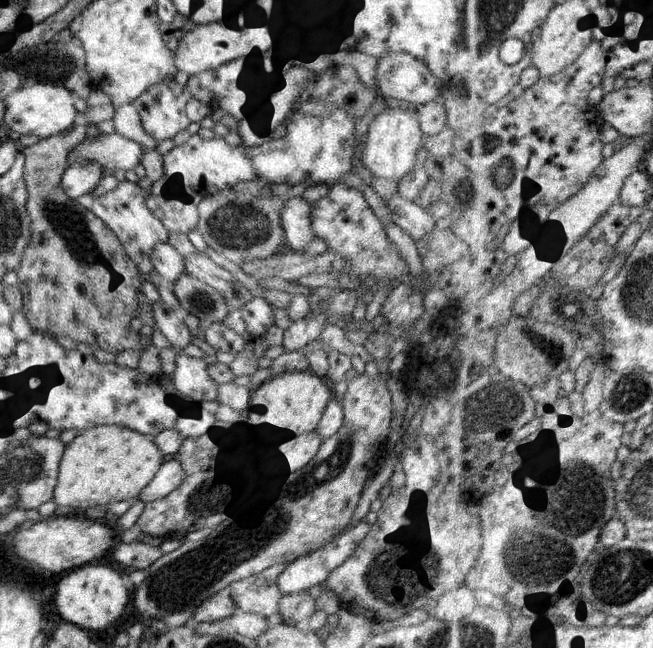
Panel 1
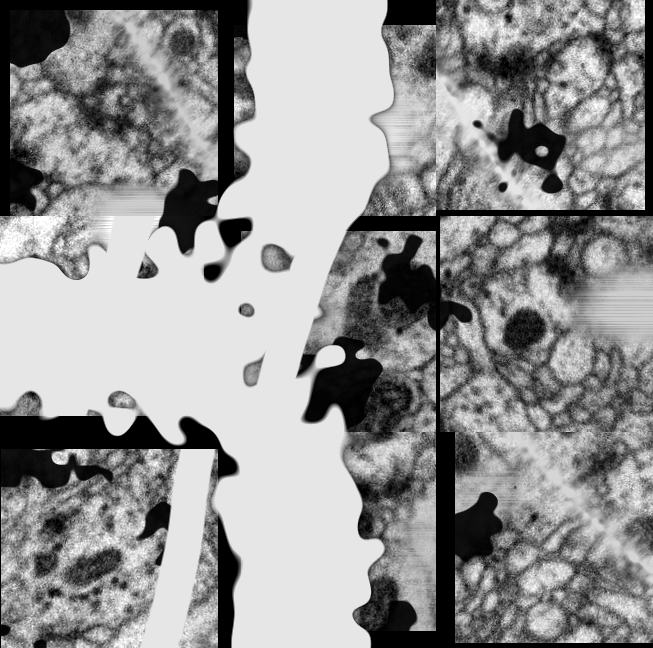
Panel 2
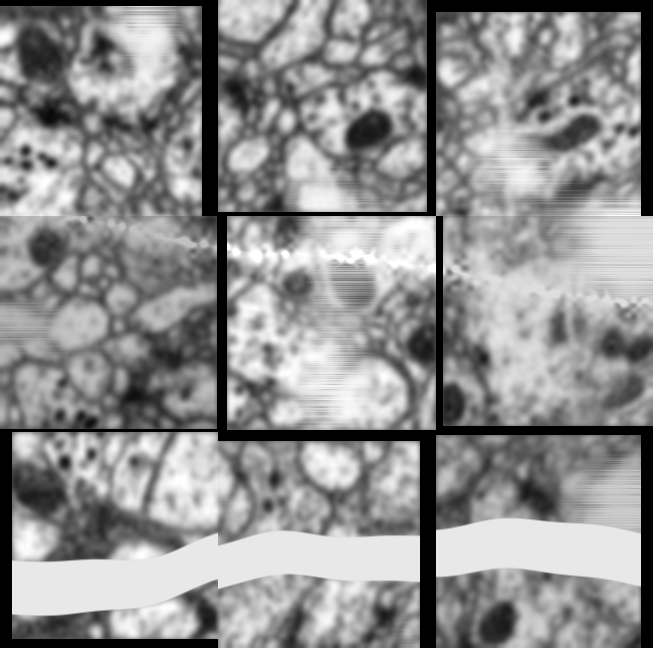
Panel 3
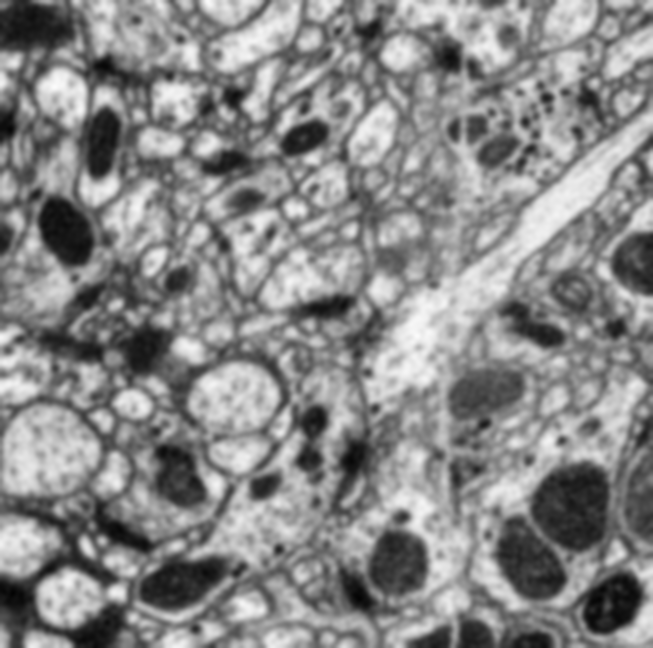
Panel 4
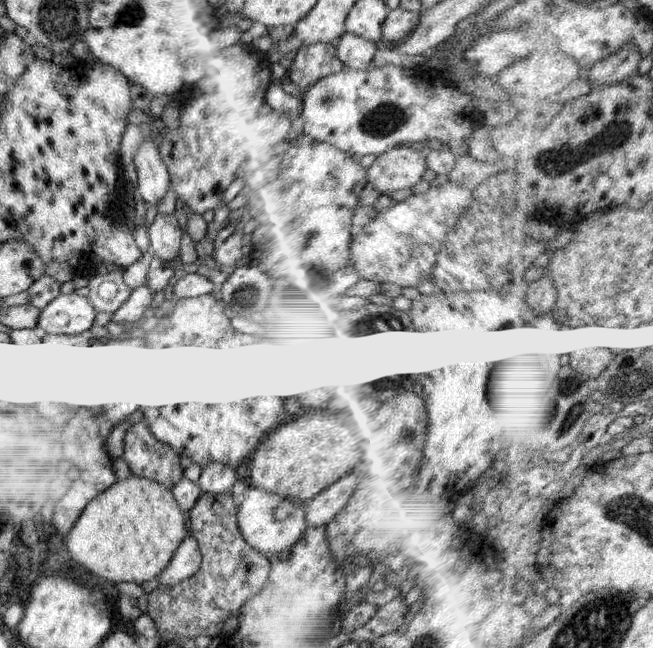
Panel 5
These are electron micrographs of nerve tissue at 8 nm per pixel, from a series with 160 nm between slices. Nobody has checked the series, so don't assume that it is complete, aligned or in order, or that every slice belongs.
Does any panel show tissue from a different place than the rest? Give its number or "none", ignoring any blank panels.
none

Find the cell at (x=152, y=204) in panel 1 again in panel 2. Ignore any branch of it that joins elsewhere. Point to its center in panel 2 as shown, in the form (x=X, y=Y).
(x=585, y=175)

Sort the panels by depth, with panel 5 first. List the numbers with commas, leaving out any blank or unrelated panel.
5, 3, 2, 4, 1

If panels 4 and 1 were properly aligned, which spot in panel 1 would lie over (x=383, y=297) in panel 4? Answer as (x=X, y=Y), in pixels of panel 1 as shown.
(x=414, y=311)

